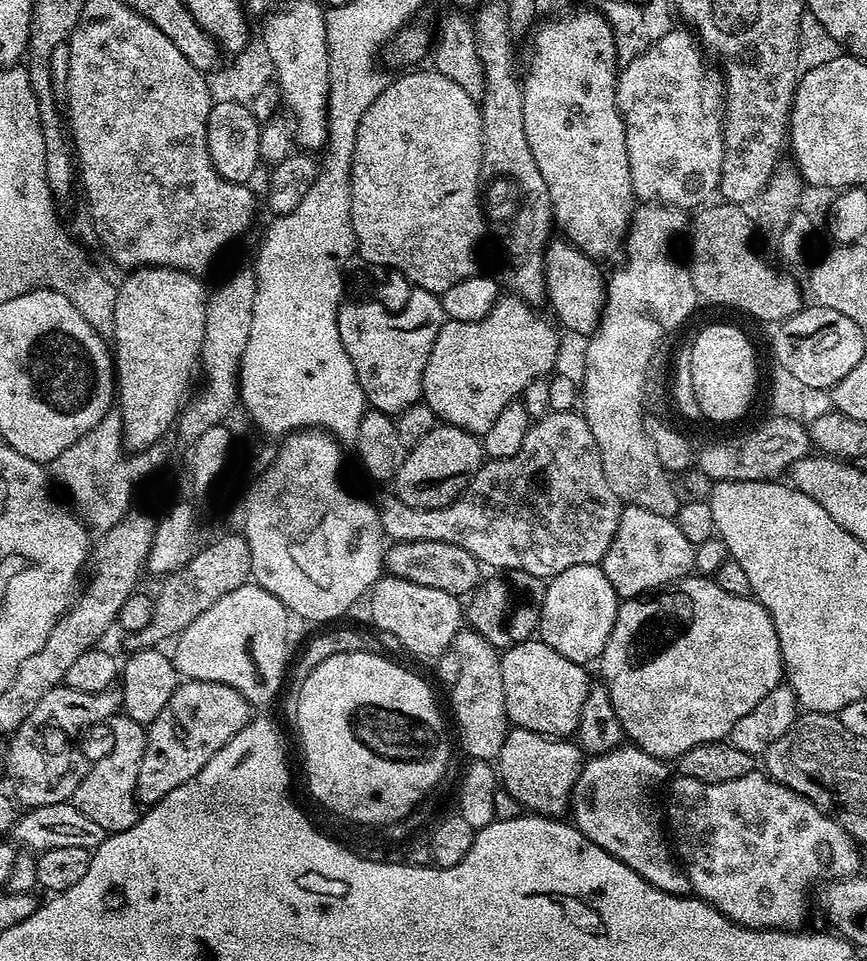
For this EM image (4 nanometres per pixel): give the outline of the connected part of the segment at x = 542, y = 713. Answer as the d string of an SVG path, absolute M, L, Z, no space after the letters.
M539 638L516 644L501 655L502 690L506 690L506 716L517 728L534 730L543 736L568 738L575 733L582 702L590 687L589 669L562 658Z

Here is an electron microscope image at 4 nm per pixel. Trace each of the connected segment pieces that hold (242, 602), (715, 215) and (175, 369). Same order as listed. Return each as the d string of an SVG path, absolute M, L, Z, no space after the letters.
M249 582L220 598L179 634L171 653L173 664L185 679L234 686L249 704L259 708L273 700L286 680L288 620L290 613L276 595Z
M727 202L709 203L701 207L691 217L690 232L692 228L692 237L688 240L688 260L686 267L690 278L696 287L697 297L709 300L712 304L725 304L728 308L737 308L740 312L749 312L752 316L757 316L760 320L772 320L779 322L789 320L792 315L805 307L806 300L800 297L800 288L788 276L783 276L780 272L775 272L758 253L752 249L752 244L748 239L754 236L754 220L751 215L748 216L743 207Z
M138 268L125 276L128 277L119 281L116 290L110 340L114 345L122 444L125 449L137 453L161 443L159 440L175 425L189 395L188 383L192 380L192 368L194 372L200 359L202 334L206 330L206 288L204 292L201 281L191 272L177 268Z

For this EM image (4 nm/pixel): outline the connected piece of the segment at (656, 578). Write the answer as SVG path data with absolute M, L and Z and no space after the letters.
M628 506L620 513L618 530L610 550L606 550L602 567L617 597L640 598L683 580L696 567L695 553L694 545L686 542L673 517Z

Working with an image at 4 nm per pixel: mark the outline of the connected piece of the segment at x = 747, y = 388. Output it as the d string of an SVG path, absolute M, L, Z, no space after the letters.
M708 324L691 345L690 371L701 417L728 424L746 415L756 396L756 352L747 334L732 324Z

